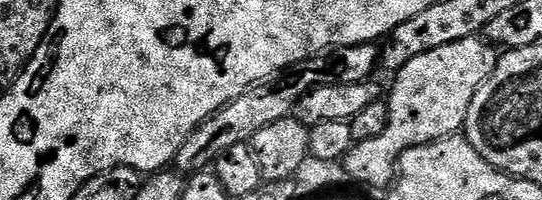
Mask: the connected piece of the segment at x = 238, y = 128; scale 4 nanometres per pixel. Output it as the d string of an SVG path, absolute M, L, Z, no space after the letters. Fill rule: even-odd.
M365 42L359 46L335 46L333 50L323 50L308 60L297 62L289 70L256 86L251 86L236 100L232 100L224 108L220 108L207 122L197 126L184 140L184 148L173 160L177 173L189 176L207 169L220 156L220 152L228 152L232 144L249 143L260 128L268 128L268 124L276 124L276 120L291 117L294 105L308 92L316 88L328 88L330 84L356 84L367 81L370 74L380 66L380 50L377 45Z

